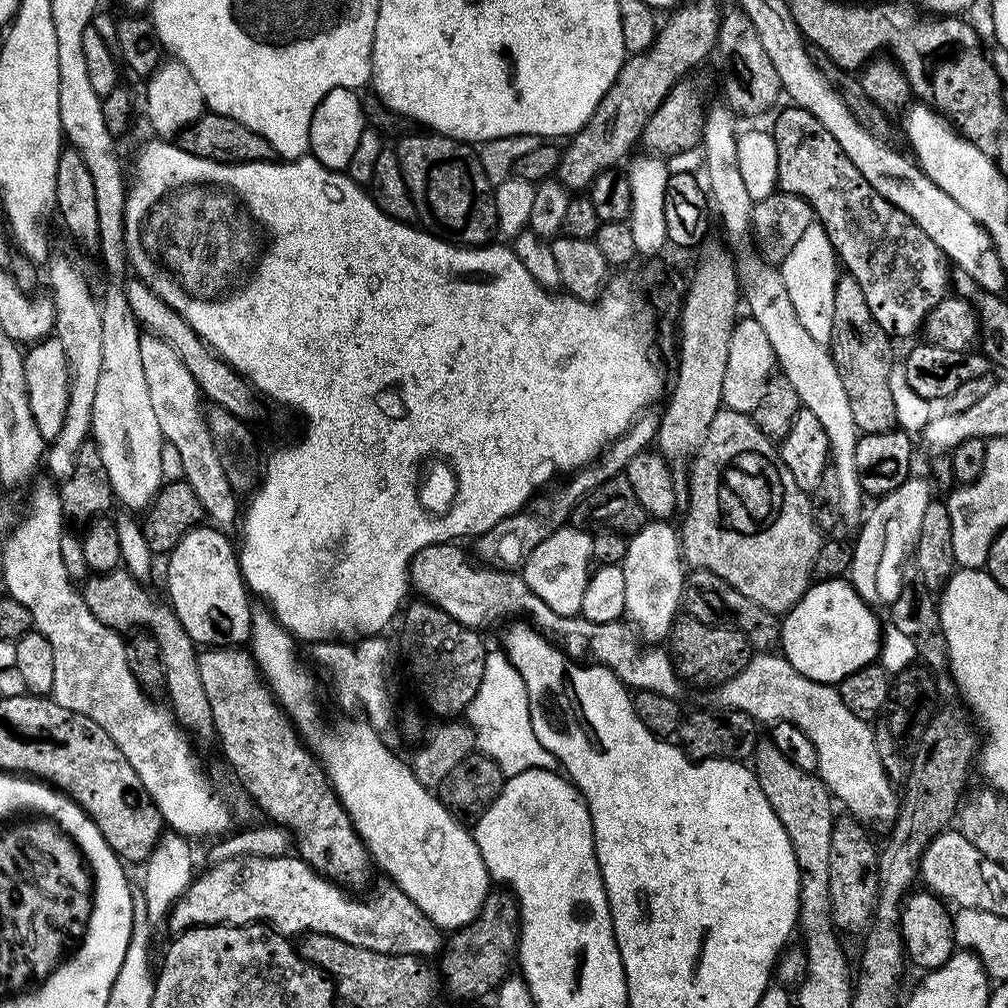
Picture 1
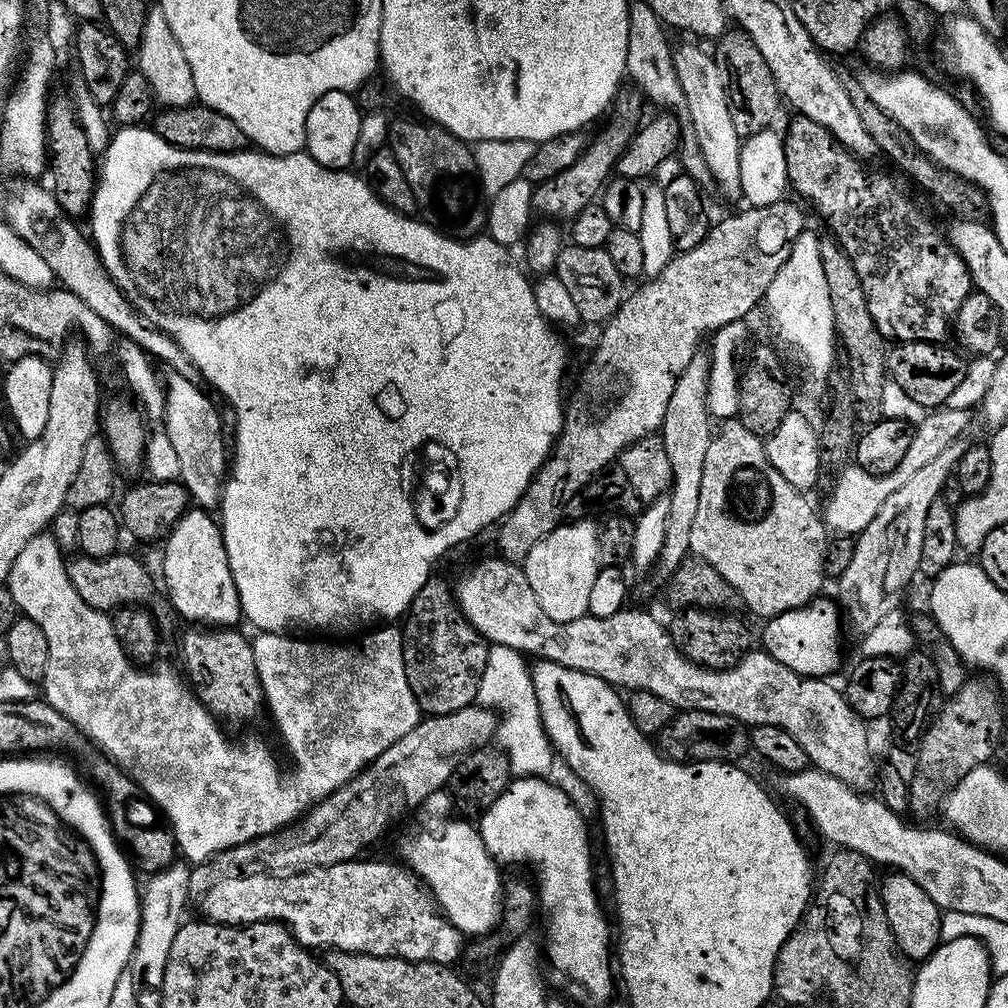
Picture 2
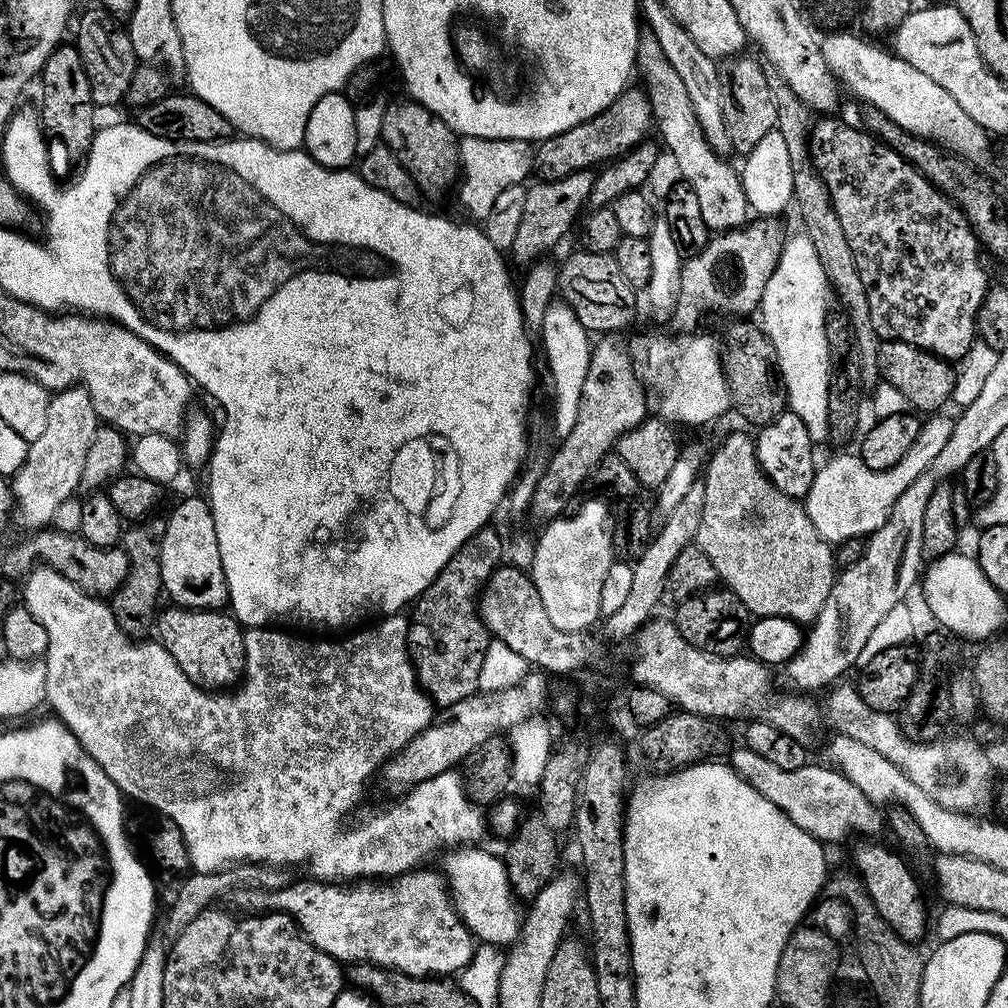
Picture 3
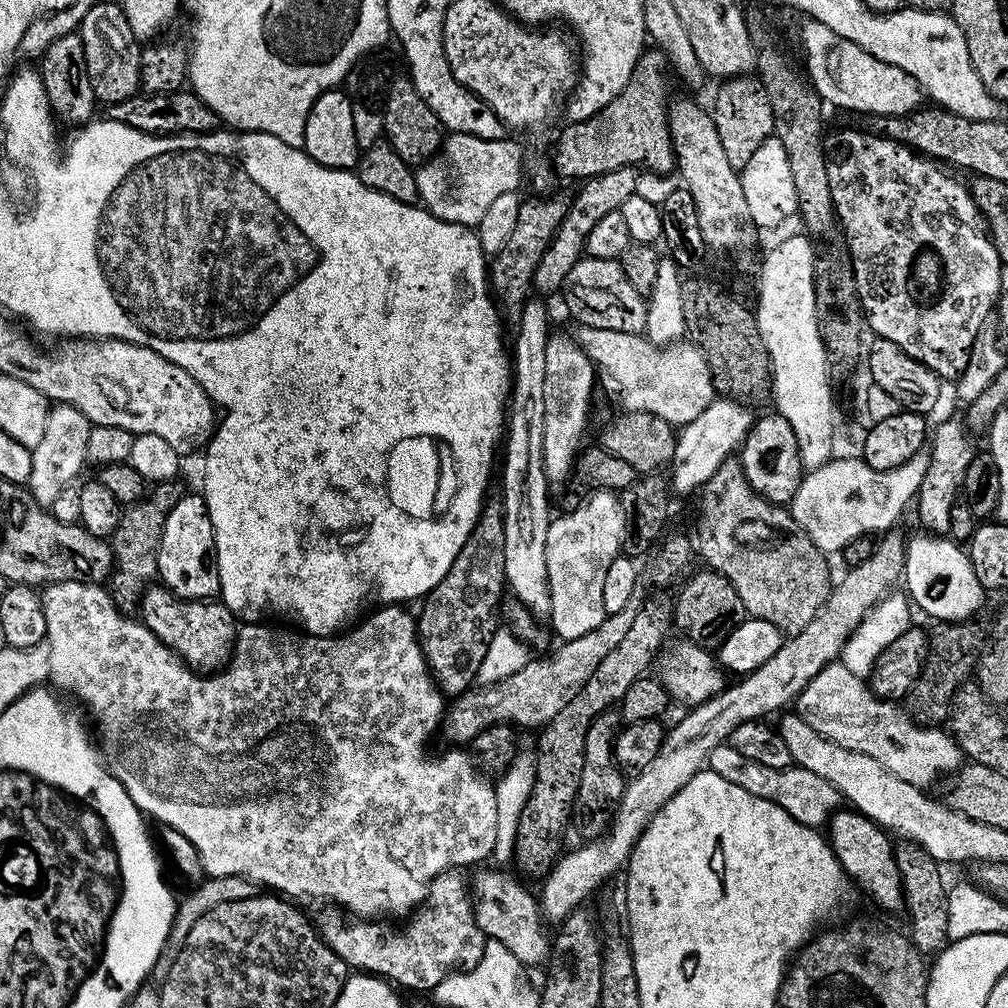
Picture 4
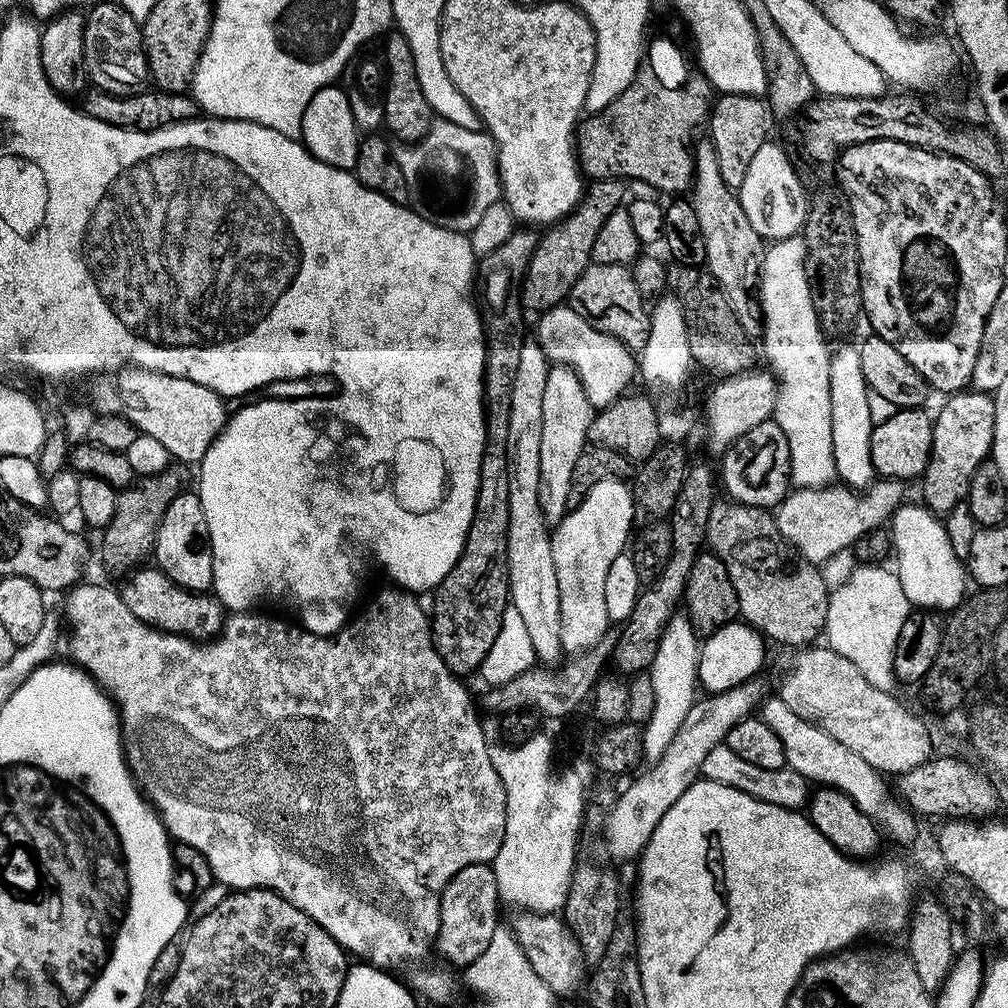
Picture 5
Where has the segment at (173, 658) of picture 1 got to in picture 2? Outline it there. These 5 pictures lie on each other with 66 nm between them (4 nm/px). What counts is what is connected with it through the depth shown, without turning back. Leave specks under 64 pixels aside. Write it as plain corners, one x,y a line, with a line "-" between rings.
118,550
114,555
106,558
90,558
83,554
73,555
67,561
66,567
74,590
82,594
82,602
86,602
86,606
94,606
94,610
99,612
111,613
121,606
147,606
156,617
157,625
167,630
172,620
174,621
171,604
158,591
157,581
156,584
152,581
152,576
144,569
143,562
124,551

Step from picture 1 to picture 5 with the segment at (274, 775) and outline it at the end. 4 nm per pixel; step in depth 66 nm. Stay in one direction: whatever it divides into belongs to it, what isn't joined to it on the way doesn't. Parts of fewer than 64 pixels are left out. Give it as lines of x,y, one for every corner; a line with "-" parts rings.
141,566
127,577
118,591
126,610
160,632
172,632
175,636
187,636
197,642
213,639
220,634
226,619
226,609
215,595
208,592
191,592
178,586
158,566

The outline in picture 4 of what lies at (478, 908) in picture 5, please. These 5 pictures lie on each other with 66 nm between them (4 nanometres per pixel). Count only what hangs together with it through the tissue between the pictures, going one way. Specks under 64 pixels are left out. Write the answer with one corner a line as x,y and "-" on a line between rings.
451,868
433,878
428,888
427,900
407,917
405,924
408,925
405,928
391,928
388,925
391,923
381,922
376,918
346,918
345,913
336,906
321,907
324,909
321,910
320,917
315,917
314,923
322,939
331,946
334,954
338,954
338,958
347,962
349,969
363,970
389,982
395,982
401,989
413,988
416,992
428,994
448,975
473,970
481,961
486,937
476,921
470,876
466,873
464,868

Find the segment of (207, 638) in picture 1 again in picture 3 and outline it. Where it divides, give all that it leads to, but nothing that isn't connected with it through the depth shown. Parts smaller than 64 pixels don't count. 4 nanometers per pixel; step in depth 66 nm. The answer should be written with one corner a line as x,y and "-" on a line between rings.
203,495
188,496
164,520
160,543
162,588
173,605
181,608
223,609
228,604
226,574
222,570
222,554
218,554
218,534
214,530
214,514

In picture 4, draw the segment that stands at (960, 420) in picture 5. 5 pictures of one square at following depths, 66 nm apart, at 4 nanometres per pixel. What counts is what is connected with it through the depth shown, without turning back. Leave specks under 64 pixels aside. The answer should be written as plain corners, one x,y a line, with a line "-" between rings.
944,420
937,428
935,425
930,436
930,455
926,474
922,477
922,486
916,491
914,512
916,508
916,516
924,527
921,529
934,536
949,535
950,510
953,509
954,502
961,499
962,486
966,482
966,470
969,469
970,462
978,451
977,445
972,445
972,436
967,432
969,429
965,421
960,420

